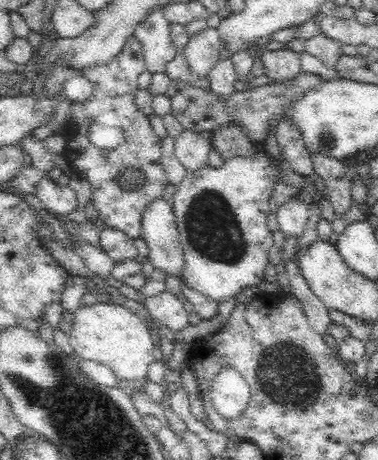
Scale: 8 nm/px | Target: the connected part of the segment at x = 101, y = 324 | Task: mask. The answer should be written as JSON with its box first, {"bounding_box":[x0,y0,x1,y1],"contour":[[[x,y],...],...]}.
{"bounding_box":[68,302,157,380],"contour":[[[113,302],[81,305],[73,312],[68,342],[79,359],[106,364],[120,380],[144,380],[157,354],[146,324],[128,308]]]}

